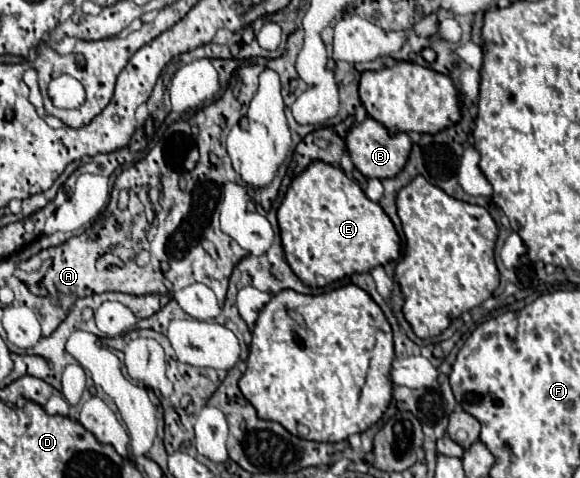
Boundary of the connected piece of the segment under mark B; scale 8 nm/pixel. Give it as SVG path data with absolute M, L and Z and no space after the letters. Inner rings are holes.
M367 117L363 123L353 127L347 133L347 151L351 155L351 161L355 167L365 175L365 177L375 177L375 179L387 179L393 177L405 167L409 151L411 151L411 137L407 133L397 133L389 135L389 131L377 123L375 119Z

